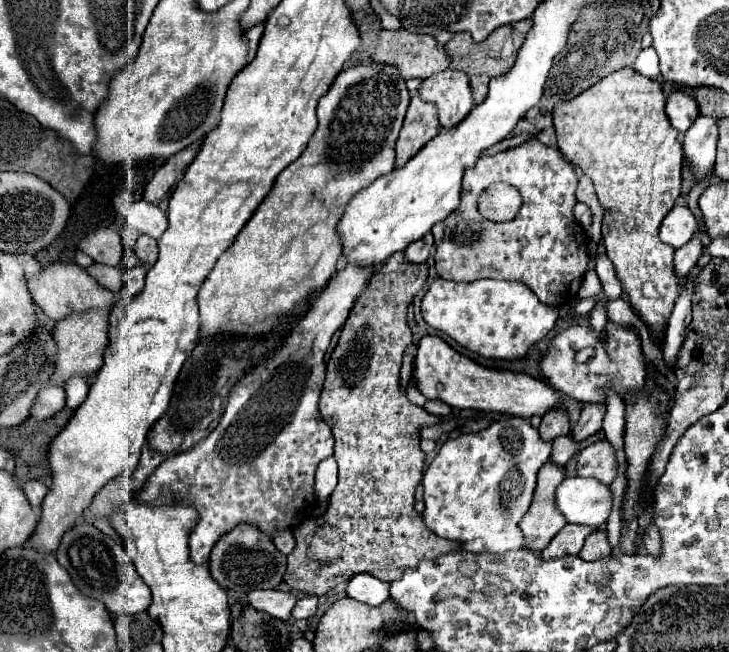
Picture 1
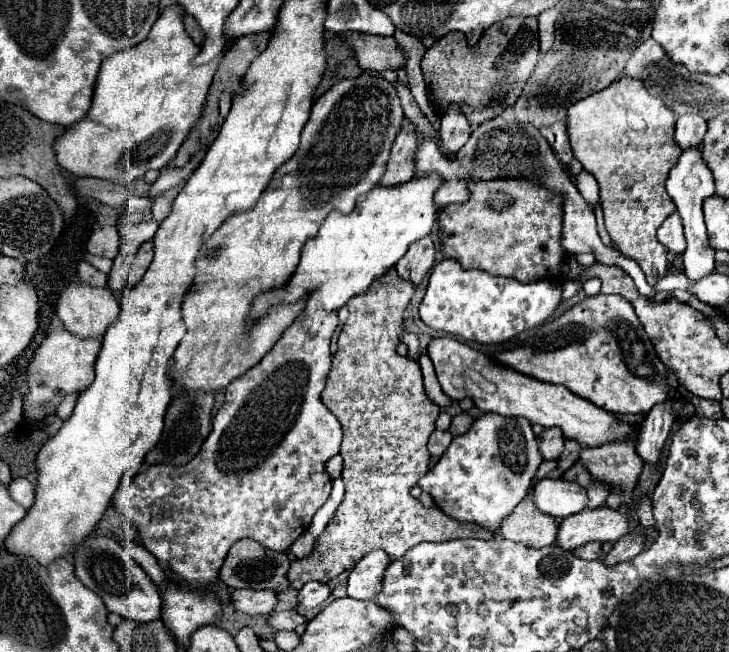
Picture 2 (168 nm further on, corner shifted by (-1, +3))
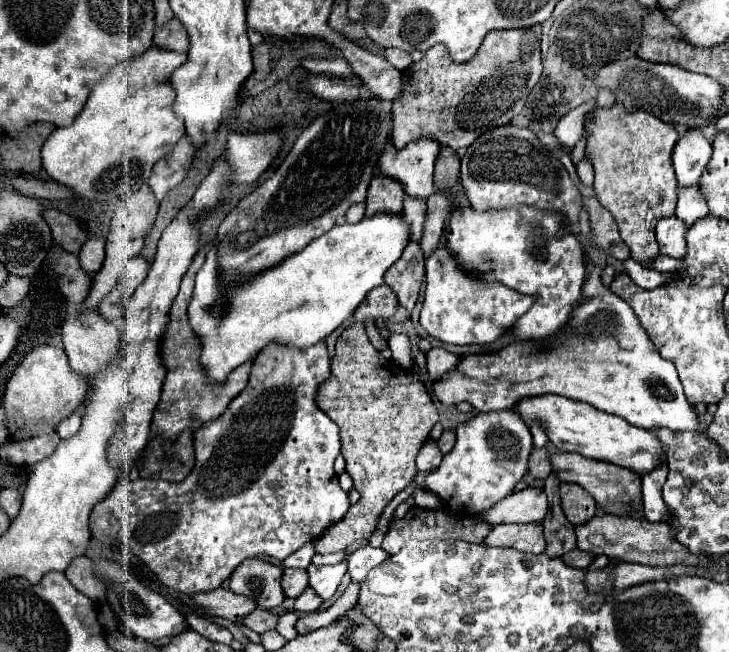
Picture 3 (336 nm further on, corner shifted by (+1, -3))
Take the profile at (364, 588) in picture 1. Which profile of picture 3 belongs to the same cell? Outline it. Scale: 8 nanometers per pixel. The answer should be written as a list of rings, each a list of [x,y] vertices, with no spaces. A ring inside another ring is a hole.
[[[370,544],[358,548],[356,552],[350,554],[348,558],[348,572],[352,576],[354,584],[362,584],[372,568],[382,564],[388,558],[388,554],[382,548],[374,548]]]

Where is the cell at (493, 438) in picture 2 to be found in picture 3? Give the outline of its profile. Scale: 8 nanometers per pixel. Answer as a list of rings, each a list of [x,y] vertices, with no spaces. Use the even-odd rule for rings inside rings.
[[[512,410],[500,412],[480,412],[472,420],[460,424],[456,428],[456,446],[444,456],[442,464],[430,472],[424,484],[410,484],[404,488],[384,510],[378,530],[372,535],[369,544],[380,547],[384,532],[388,528],[394,508],[400,502],[406,502],[414,496],[416,490],[428,490],[440,498],[446,510],[462,510],[464,514],[478,516],[492,508],[492,504],[500,502],[504,496],[514,492],[514,486],[528,474],[528,456],[532,452],[532,434],[522,418],[518,418]]]

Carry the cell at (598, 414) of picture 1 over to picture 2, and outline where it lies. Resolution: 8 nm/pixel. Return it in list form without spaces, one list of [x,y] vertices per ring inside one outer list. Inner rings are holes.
[[[566,442],[560,458],[558,458],[558,470],[560,474],[564,474],[576,460],[578,460],[578,442]]]

